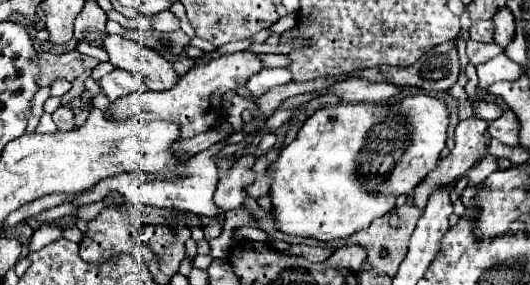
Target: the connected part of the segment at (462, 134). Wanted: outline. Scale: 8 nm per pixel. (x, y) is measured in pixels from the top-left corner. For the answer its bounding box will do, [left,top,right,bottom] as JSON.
[413,117,489,211]

